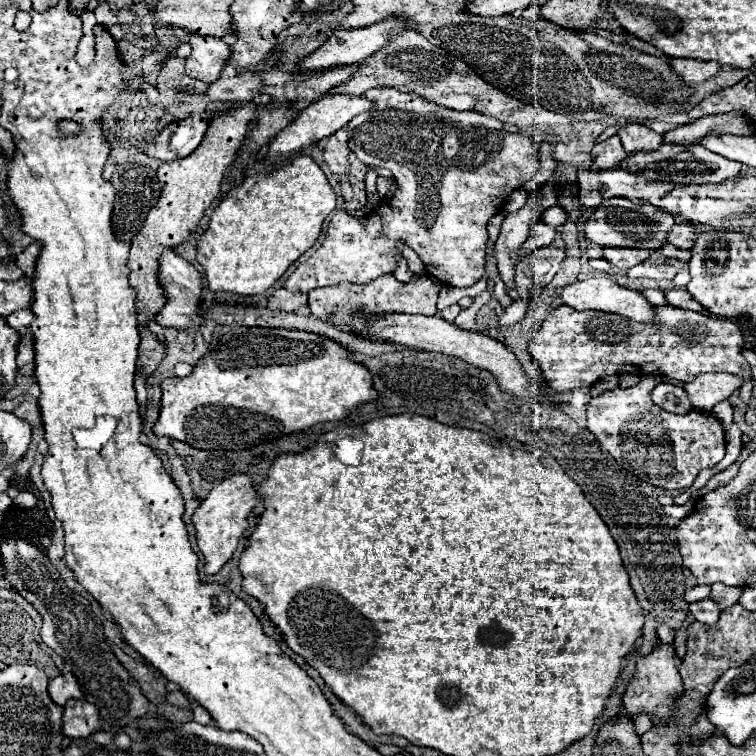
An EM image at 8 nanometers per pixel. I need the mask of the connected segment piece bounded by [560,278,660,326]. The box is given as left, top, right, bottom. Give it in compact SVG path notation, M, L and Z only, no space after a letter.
M588 278L582 282L574 282L562 288L560 292L564 304L576 308L576 310L600 310L600 312L614 312L620 314L632 322L640 322L640 324L652 324L652 326L660 326L660 322L656 322L656 308L646 300L646 296L638 290L630 290L624 286L618 286L616 282L610 282L610 278Z

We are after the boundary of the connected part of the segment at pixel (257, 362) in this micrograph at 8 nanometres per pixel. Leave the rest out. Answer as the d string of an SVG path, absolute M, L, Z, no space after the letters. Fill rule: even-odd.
M234 328L224 334L186 378L162 382L162 410L154 426L156 436L170 436L200 450L244 450L276 438L302 432L318 422L344 420L354 408L376 400L372 376L364 364L354 362L342 344L314 332L282 328Z

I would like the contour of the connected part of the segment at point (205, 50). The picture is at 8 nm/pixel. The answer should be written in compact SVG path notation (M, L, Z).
M192 34L190 44L192 54L186 58L186 74L202 82L214 82L220 78L224 62L230 56L228 44L220 38L200 34Z

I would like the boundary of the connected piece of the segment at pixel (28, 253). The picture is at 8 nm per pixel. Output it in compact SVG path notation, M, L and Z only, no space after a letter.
M34 242L34 244L30 244L22 254L18 254L18 256L16 256L16 266L18 266L18 268L22 268L22 272L24 272L28 278L32 278L32 276L34 276L38 254L40 254L40 246Z

